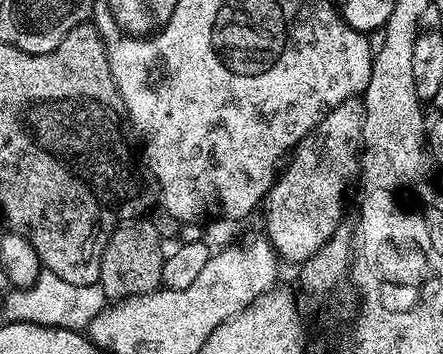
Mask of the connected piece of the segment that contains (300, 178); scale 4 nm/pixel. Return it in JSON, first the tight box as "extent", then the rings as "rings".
{"extent":[262,102,364,266],"rings":[[[360,102],[339,103],[334,111],[325,115],[324,121],[316,125],[314,131],[306,139],[295,145],[291,153],[292,161],[284,173],[279,173],[268,195],[262,201],[264,224],[268,227],[266,239],[276,250],[281,261],[289,260],[296,266],[318,254],[328,242],[338,226],[345,219],[344,195],[348,187],[357,183],[360,174],[360,154],[364,139],[362,126],[364,125],[364,105]]]}

